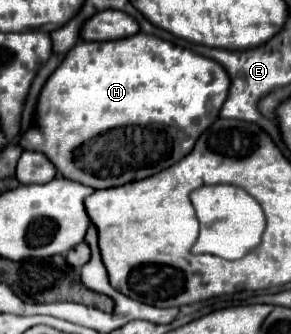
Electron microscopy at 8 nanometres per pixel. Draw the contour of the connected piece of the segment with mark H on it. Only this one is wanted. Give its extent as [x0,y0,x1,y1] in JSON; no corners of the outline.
[20,32,230,188]

